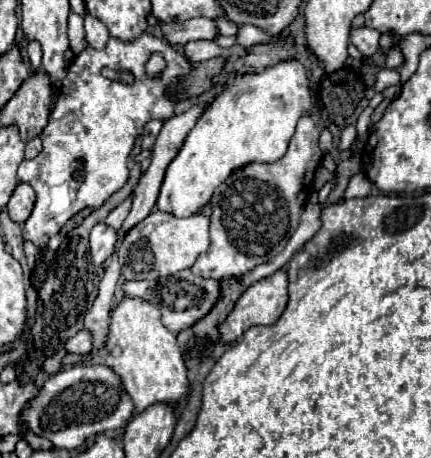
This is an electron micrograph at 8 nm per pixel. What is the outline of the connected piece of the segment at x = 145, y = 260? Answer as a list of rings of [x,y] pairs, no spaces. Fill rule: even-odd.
[[[153,210],[141,224],[133,226],[117,246],[121,274],[125,280],[149,280],[159,276],[171,276],[185,268],[191,268],[199,254],[209,248],[209,218],[195,214],[189,218],[177,218]]]

